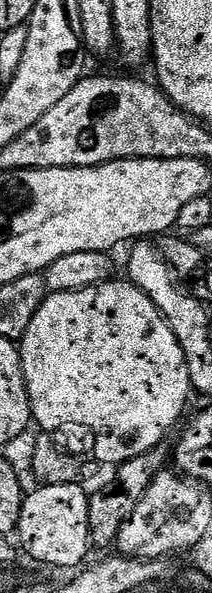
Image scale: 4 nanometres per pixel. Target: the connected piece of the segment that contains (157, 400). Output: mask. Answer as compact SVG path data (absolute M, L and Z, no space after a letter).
M111 279L105 281L103 285L88 287L80 291L50 293L46 302L40 307L40 311L36 311L32 323L28 323L28 331L22 336L20 342L22 370L26 380L33 424L39 425L42 431L62 429L65 425L83 425L84 428L91 429L98 436L94 441L95 454L93 453L93 456L103 466L111 465L111 467L123 465L128 459L144 455L149 449L163 444L167 440L166 432L181 419L182 412L186 409L186 400L192 397L188 367L184 363L184 351L180 351L180 343L176 343L176 335L170 330L168 323L162 318L160 311L152 303L152 299L147 293L130 284L129 280L118 280Z

